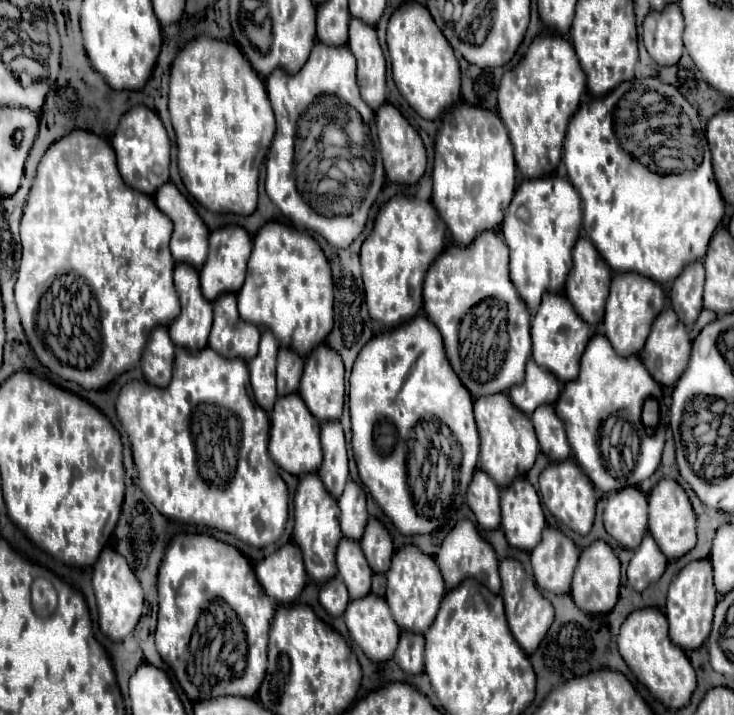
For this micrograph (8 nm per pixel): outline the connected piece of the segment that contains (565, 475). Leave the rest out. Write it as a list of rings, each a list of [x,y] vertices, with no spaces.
[[[567,459],[565,463],[551,463],[541,473],[539,485],[541,485],[543,503],[557,521],[561,521],[563,525],[567,525],[569,529],[573,529],[579,535],[587,535],[591,531],[591,525],[595,519],[597,497],[595,497],[593,485],[589,483],[589,477],[581,471],[581,467],[577,467],[575,461]]]

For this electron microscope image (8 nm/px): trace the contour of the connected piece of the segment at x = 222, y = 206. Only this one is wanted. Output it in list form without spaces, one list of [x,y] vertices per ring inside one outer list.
[[[195,39],[187,43],[171,67],[169,113],[177,139],[177,165],[181,179],[195,201],[211,213],[251,215],[257,207],[259,167],[273,143],[277,127],[265,85],[257,75],[253,75],[253,67],[245,63],[239,47],[217,39]]]

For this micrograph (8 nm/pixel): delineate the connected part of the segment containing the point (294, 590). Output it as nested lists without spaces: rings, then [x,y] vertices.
[[[287,543],[271,557],[265,557],[255,565],[255,573],[265,593],[281,605],[293,603],[307,581],[301,551],[297,551],[295,543]]]

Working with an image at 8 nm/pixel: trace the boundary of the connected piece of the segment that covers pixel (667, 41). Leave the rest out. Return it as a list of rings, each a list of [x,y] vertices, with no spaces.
[[[677,3],[665,7],[661,15],[651,11],[643,21],[645,49],[657,65],[677,65],[683,55],[683,15]]]

